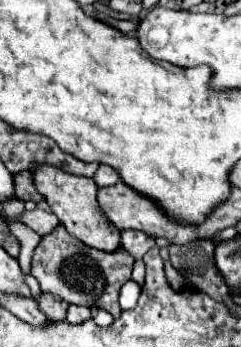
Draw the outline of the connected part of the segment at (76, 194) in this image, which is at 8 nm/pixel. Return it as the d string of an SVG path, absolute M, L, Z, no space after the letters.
M37 167L33 175L37 191L45 197L51 211L73 237L77 237L87 247L101 251L117 251L121 247L121 231L113 227L113 223L109 223L109 219L103 215L97 203L97 185L93 183L93 179L69 175L65 171L57 171L57 167Z

